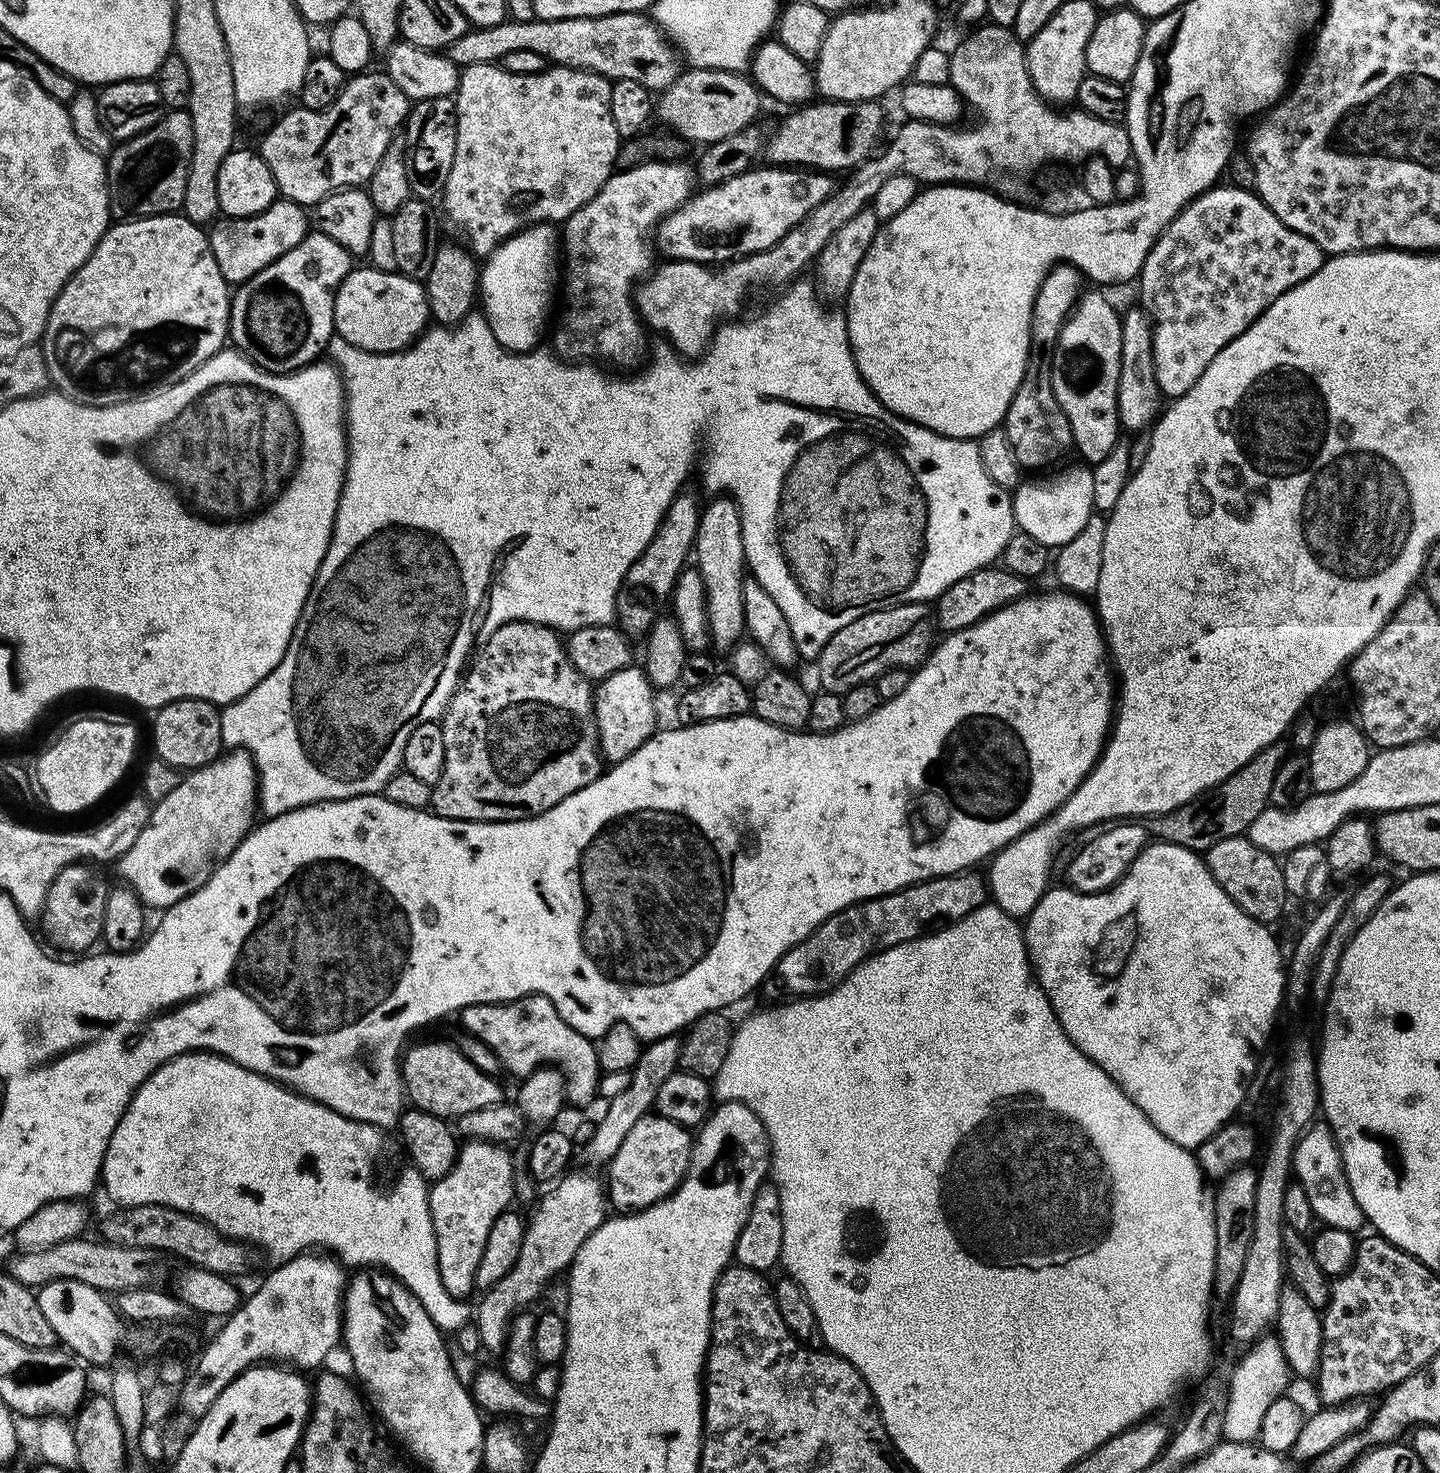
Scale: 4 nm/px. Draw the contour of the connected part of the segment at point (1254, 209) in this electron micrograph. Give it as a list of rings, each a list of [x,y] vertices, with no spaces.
[[[1213,186],[1196,199],[1191,200],[1183,210],[1171,220],[1164,228],[1164,233],[1156,239],[1150,254],[1146,254],[1146,262],[1142,266],[1138,277],[1140,284],[1140,300],[1144,312],[1148,315],[1148,321],[1152,324],[1152,353],[1154,354],[1154,378],[1158,378],[1160,395],[1164,398],[1175,398],[1186,394],[1198,378],[1202,378],[1202,370],[1214,362],[1216,355],[1222,351],[1230,341],[1238,338],[1248,329],[1251,324],[1261,315],[1272,303],[1278,299],[1286,290],[1290,290],[1295,284],[1301,284],[1306,278],[1310,278],[1324,265],[1326,253],[1310,238],[1290,230],[1266,202],[1262,202],[1255,191],[1244,188],[1220,188]]]

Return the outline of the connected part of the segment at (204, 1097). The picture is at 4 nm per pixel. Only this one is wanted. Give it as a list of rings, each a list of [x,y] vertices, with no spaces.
[[[186,1052],[182,1056],[173,1058],[169,1064],[162,1065],[139,1088],[130,1106],[124,1111],[124,1117],[118,1122],[104,1155],[102,1188],[104,1184],[109,1198],[117,1200],[115,1202],[117,1205],[126,1208],[143,1204],[161,1204],[167,1208],[193,1212],[195,1216],[202,1217],[206,1223],[212,1224],[223,1236],[228,1236],[231,1240],[239,1240],[249,1246],[257,1244],[258,1247],[265,1248],[273,1265],[293,1260],[294,1257],[315,1249],[312,1248],[315,1244],[321,1244],[324,1247],[321,1249],[325,1253],[339,1258],[345,1265],[371,1266],[373,1269],[383,1270],[395,1277],[414,1294],[440,1331],[455,1332],[471,1321],[472,1308],[470,1304],[468,1306],[460,1302],[446,1292],[447,1283],[438,1274],[437,1239],[434,1238],[434,1226],[430,1218],[430,1202],[428,1201],[429,1181],[424,1179],[424,1175],[418,1169],[408,1166],[405,1167],[405,1172],[393,1182],[392,1188],[379,1188],[376,1185],[376,1163],[384,1152],[384,1136],[385,1133],[372,1124],[363,1124],[360,1120],[347,1120],[345,1116],[330,1110],[325,1104],[310,1100],[299,1092],[284,1087],[276,1080],[246,1070],[235,1064],[233,1060],[217,1056],[215,1052]]]

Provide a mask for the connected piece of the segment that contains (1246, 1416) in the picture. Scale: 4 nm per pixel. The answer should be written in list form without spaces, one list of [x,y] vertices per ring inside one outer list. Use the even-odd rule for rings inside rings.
[[[1265,1334],[1247,1349],[1232,1372],[1232,1385],[1226,1391],[1224,1406],[1224,1436],[1230,1440],[1251,1440],[1258,1437],[1262,1418],[1270,1404],[1285,1395],[1290,1373],[1282,1354],[1282,1346],[1275,1335]]]

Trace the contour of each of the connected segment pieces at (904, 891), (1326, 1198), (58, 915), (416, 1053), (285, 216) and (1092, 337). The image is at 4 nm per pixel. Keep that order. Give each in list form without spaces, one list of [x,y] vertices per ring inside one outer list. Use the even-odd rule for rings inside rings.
[[[965,870],[955,876],[939,876],[933,880],[923,880],[921,884],[912,884],[909,888],[900,888],[885,896],[873,900],[863,900],[854,906],[846,906],[838,914],[826,918],[822,926],[818,926],[803,940],[798,942],[776,963],[774,969],[775,979],[780,979],[780,984],[792,998],[807,998],[818,996],[821,992],[831,992],[836,985],[841,984],[851,972],[866,958],[878,954],[882,950],[890,950],[890,946],[898,946],[902,942],[917,940],[919,936],[926,936],[936,932],[939,928],[947,928],[949,924],[966,918],[976,908],[989,903],[990,893],[988,881],[983,871]]]
[[[1327,1122],[1309,1124],[1296,1147],[1292,1167],[1295,1179],[1306,1190],[1316,1220],[1321,1225],[1349,1230],[1365,1227],[1364,1212],[1354,1198],[1354,1190],[1350,1188],[1344,1163],[1340,1157],[1340,1148],[1336,1144],[1336,1136],[1332,1133],[1332,1127]]]
[[[84,862],[68,864],[62,871],[57,872],[54,882],[50,882],[46,890],[42,913],[44,932],[56,947],[64,951],[61,953],[84,954],[101,943],[102,917],[106,914],[106,898],[110,884],[92,868],[95,867]]]
[[[428,1040],[425,1044],[409,1047],[402,1056],[402,1075],[407,1099],[415,1107],[426,1110],[435,1116],[455,1118],[470,1114],[470,1110],[483,1110],[505,1099],[500,1089],[500,1080],[487,1076],[455,1043],[447,1044],[444,1040]]]
[[[278,198],[269,208],[253,216],[217,219],[211,225],[208,245],[212,247],[214,262],[218,262],[218,270],[222,270],[225,282],[229,286],[245,284],[258,274],[258,270],[282,258],[286,250],[294,250],[310,231],[310,216],[304,212],[307,212],[305,205]]]
[[[1085,291],[1081,295],[1076,308],[1068,316],[1062,326],[1062,334],[1058,338],[1058,346],[1052,355],[1052,385],[1054,398],[1058,398],[1058,406],[1062,406],[1062,414],[1066,414],[1066,422],[1070,422],[1072,443],[1075,451],[1080,451],[1081,461],[1095,466],[1117,451],[1122,435],[1120,415],[1118,414],[1118,378],[1122,366],[1122,316],[1116,308],[1100,292]]]

